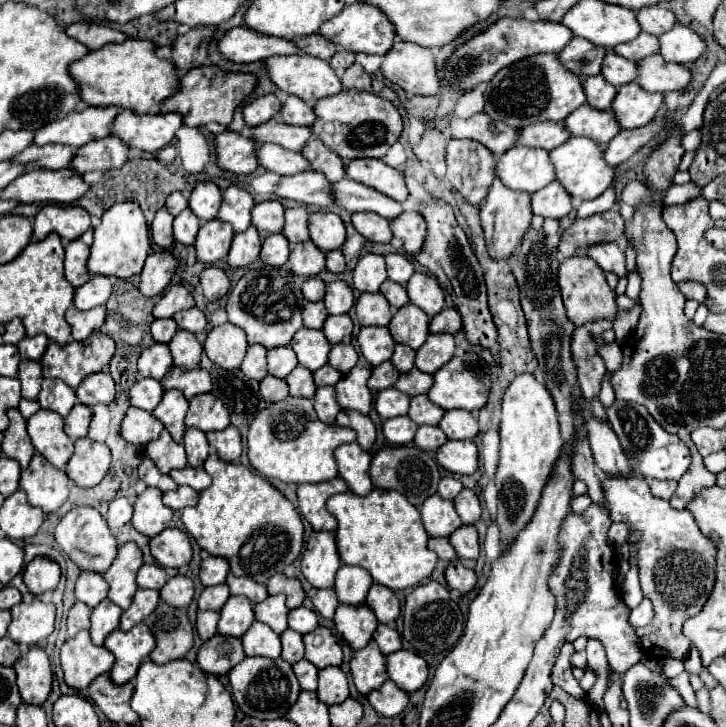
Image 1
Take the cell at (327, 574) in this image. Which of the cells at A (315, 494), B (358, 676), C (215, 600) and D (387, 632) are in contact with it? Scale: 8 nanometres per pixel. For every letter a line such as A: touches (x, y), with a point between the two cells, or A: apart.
A: touches (324, 530)
B: apart
C: apart
D: apart

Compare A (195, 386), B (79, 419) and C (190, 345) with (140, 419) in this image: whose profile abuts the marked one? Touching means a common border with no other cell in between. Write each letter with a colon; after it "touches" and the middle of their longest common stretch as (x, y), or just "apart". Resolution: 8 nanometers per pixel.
A: apart
B: apart
C: apart

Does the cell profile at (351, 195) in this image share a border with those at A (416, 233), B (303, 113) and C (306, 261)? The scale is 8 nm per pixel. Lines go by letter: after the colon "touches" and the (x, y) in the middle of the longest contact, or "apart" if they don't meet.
A: touches (396, 215)
B: apart
C: apart

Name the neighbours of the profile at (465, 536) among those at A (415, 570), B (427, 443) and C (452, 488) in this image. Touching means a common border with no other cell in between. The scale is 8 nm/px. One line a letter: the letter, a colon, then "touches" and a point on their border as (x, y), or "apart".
A: apart
B: apart
C: apart

